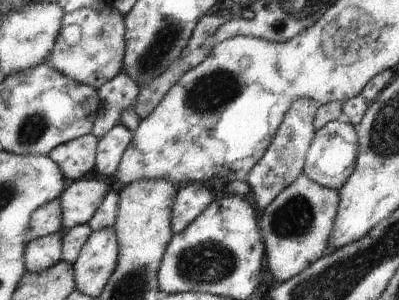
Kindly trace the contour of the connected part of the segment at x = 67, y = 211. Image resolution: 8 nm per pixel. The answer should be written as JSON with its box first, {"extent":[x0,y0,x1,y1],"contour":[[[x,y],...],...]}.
{"extent":[59,178,110,228],"contour":[[[94,178],[69,182],[59,198],[63,226],[72,228],[88,223],[110,191],[104,181]]]}

